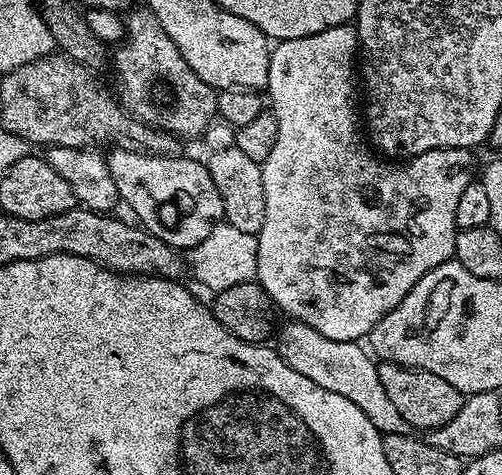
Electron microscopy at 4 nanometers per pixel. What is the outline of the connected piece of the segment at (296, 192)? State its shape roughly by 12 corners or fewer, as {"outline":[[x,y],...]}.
{"outline":[[351,24],[281,41],[256,281],[367,338],[455,258],[470,149],[362,132]]}

